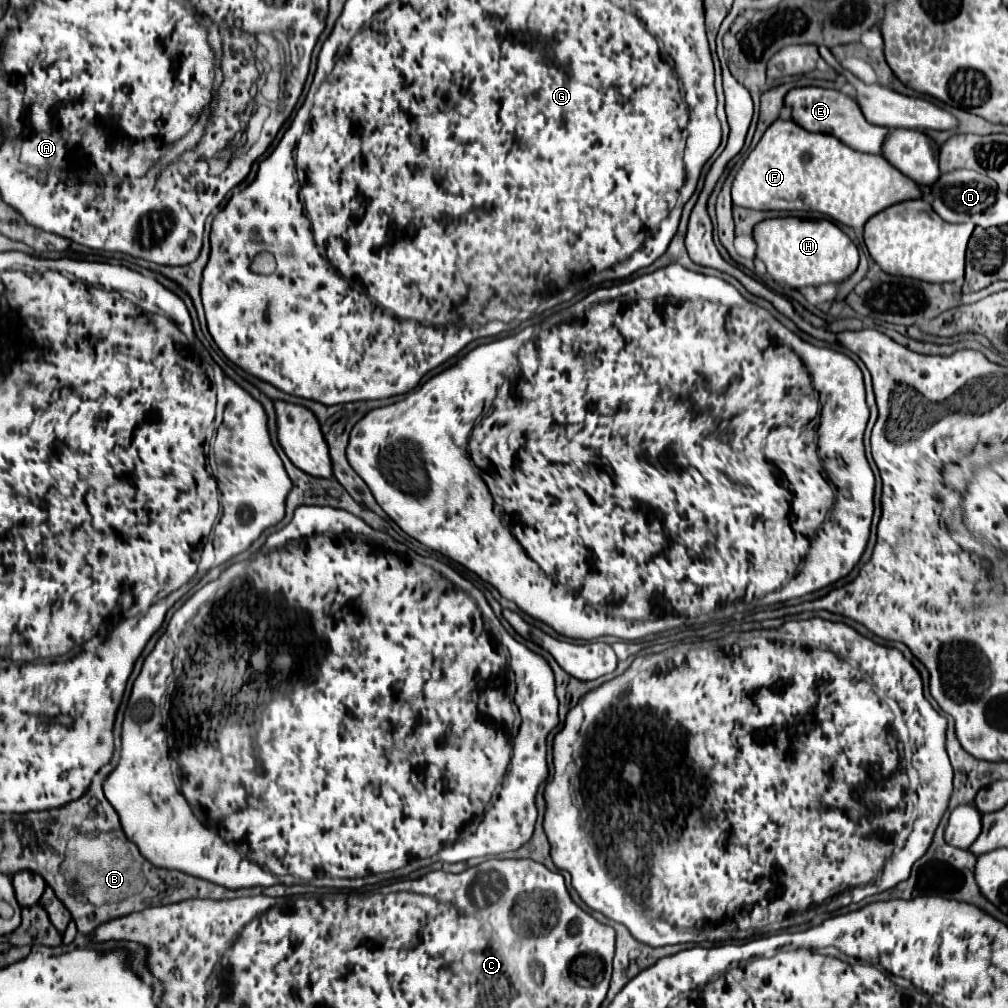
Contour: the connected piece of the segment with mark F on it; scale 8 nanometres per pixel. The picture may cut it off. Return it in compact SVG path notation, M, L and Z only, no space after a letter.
M780 118L772 122L772 126L764 132L762 140L744 160L732 182L732 202L736 206L744 206L750 210L784 210L784 212L814 210L852 228L864 226L866 220L876 212L896 202L912 198L920 198L920 188L916 188L916 182L904 176L900 170L896 170L882 156L862 154L858 150L852 150L832 134L812 134L802 126L798 126L794 120L780 120Z

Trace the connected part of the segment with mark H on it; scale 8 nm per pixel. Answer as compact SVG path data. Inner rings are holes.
M794 216L764 220L756 224L754 240L758 244L756 258L766 264L768 274L792 288L842 282L858 268L858 248L830 220L800 220Z

